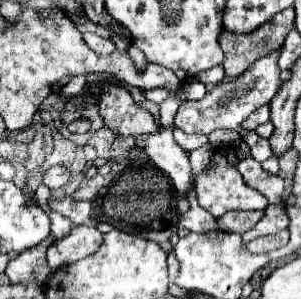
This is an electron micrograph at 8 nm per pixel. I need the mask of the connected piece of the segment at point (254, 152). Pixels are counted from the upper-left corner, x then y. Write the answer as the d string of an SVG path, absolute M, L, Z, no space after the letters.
M272 53L268 57L262 57L262 61L258 61L256 65L252 65L244 75L236 77L234 81L222 81L218 83L212 91L206 93L204 99L200 101L184 101L176 113L174 119L174 127L180 127L184 133L212 133L216 129L234 129L242 135L242 139L246 141L250 147L251 156L256 161L266 161L272 157L272 149L270 149L270 141L258 137L254 131L244 131L242 129L242 121L244 117L248 117L248 113L252 113L252 109L266 105L272 101L272 97L276 95L276 89L282 85L280 81L280 69L278 69L278 53Z

